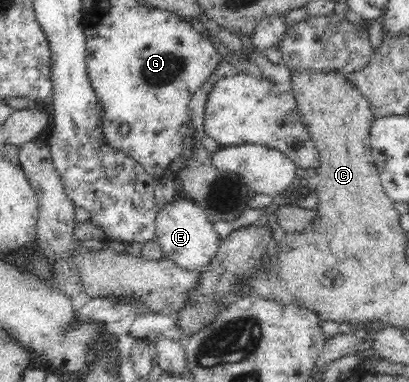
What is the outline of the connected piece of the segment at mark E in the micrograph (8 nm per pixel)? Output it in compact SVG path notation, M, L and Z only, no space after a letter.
M177 196L176 199L161 208L155 220L156 241L164 257L172 259L179 267L189 271L205 270L219 249L219 234L214 230L213 223L205 211L187 197Z

